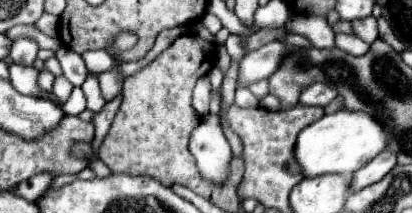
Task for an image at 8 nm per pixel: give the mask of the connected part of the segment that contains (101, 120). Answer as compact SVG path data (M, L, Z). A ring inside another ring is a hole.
M122 91L112 101L107 102L103 109L93 119L95 137L92 141L93 150L98 153L105 136L107 135L113 118L115 117L122 102Z

